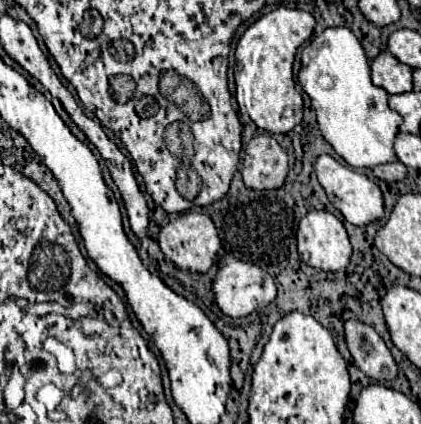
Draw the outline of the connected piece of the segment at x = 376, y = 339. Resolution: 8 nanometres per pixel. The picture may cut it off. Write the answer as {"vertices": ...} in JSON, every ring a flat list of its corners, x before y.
{"vertices":[[347,321,345,341,355,365,367,377,375,381,393,381,397,377,397,363,373,327,359,321]]}

